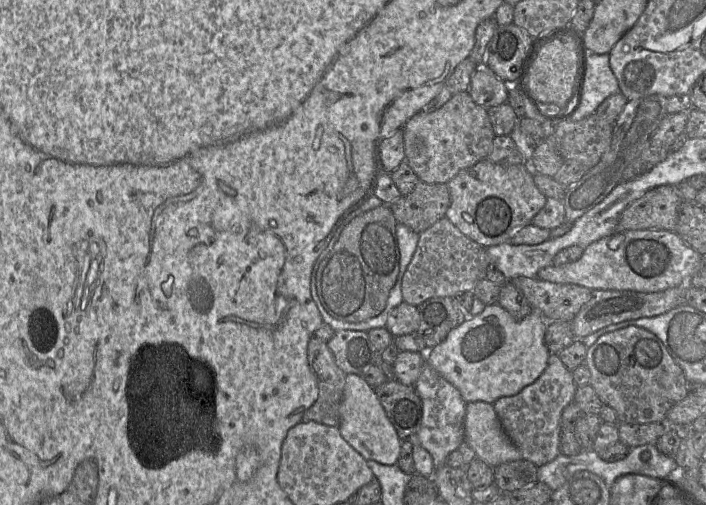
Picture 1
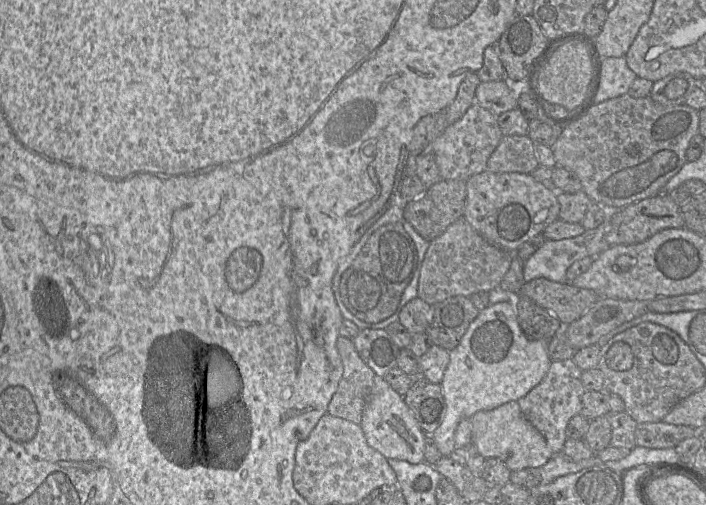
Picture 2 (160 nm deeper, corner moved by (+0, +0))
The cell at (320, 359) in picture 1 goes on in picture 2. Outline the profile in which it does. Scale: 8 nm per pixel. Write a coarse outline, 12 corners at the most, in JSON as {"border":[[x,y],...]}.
{"border":[[339,336],[343,374],[327,413],[359,424],[375,373]]}

